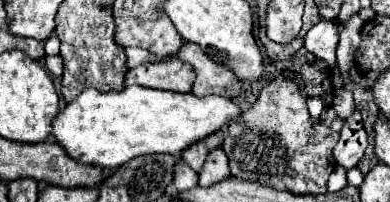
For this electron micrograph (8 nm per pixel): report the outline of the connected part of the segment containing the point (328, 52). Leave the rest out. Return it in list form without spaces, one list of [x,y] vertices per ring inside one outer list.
[[[321,19],[315,27],[311,27],[305,35],[305,49],[311,51],[317,59],[323,59],[329,63],[329,67],[335,65],[335,51],[339,43],[339,29],[337,23],[331,19]]]

